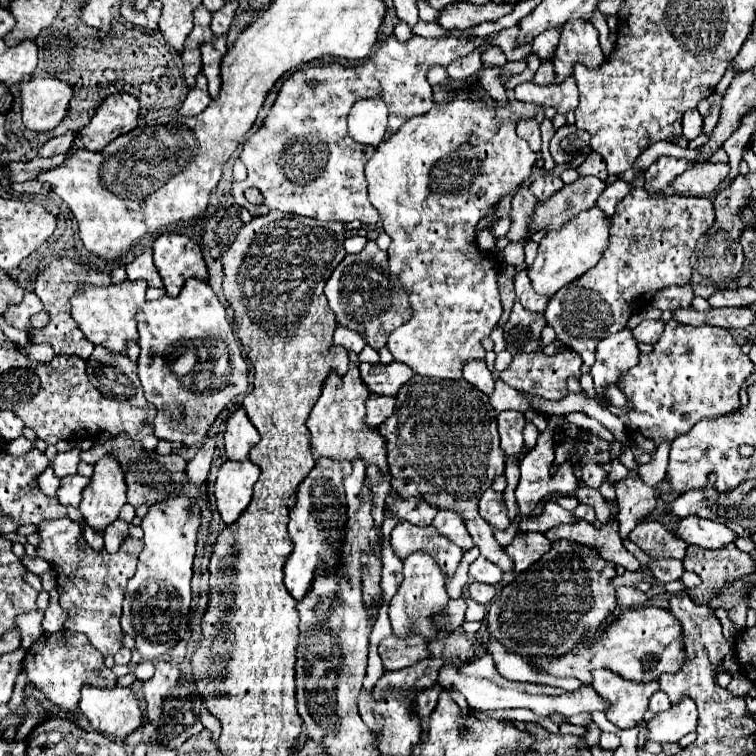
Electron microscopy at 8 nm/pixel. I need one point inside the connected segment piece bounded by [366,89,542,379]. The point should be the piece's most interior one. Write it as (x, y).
(431, 182)

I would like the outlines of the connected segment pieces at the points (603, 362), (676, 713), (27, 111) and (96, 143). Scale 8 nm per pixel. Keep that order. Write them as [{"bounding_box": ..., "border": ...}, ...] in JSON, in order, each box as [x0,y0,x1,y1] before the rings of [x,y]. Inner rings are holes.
[{"bounding_box":[590,327,638,397],"border":[[[624,327],[622,331],[598,341],[596,363],[592,365],[590,375],[594,377],[594,385],[598,395],[602,397],[602,389],[608,383],[616,383],[618,375],[638,363],[638,343],[634,341],[632,329]]]},{"bounding_box":[648,697,698,743],"border":[[[682,697],[678,705],[672,705],[668,711],[654,715],[648,721],[648,739],[658,743],[676,743],[686,733],[696,729],[698,709],[692,697]]]},{"bounding_box":[20,79,74,131],"border":[[[28,79],[20,83],[22,121],[32,131],[50,131],[68,115],[74,91],[58,79]]]},{"bounding_box":[74,93,140,152],"border":[[[116,93],[104,99],[92,121],[75,138],[74,149],[99,152],[108,143],[138,125],[140,103],[130,93]]]}]

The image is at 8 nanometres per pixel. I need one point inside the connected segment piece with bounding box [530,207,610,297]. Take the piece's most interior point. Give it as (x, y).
(564, 254)

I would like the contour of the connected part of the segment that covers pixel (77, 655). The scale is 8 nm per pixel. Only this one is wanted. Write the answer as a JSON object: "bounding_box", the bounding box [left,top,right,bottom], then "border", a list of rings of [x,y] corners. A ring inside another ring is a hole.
{"bounding_box":[24,629,116,713],"border":[[[62,629],[58,633],[42,633],[38,641],[34,641],[32,647],[26,651],[24,663],[26,663],[28,681],[60,709],[72,713],[76,713],[78,709],[80,689],[84,685],[92,685],[98,689],[116,687],[116,675],[112,673],[112,669],[104,665],[104,657],[90,645],[84,633],[74,633],[68,629]]]}

